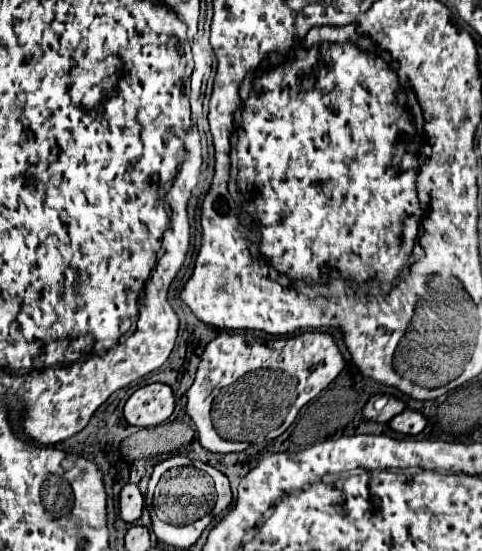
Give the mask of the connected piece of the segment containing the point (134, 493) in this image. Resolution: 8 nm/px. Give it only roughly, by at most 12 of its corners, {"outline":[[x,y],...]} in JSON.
{"outline":[[138,485],[120,493],[120,519],[134,523],[144,509]]}

